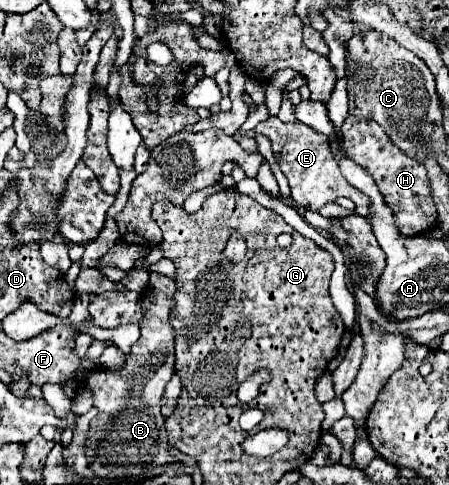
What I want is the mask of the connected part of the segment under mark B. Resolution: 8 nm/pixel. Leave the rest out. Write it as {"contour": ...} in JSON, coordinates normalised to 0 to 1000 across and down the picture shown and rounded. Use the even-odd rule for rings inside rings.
{"contour":[[[336,563],[327,600],[314,608],[318,649],[323,662],[314,666],[314,695],[296,711],[292,728],[278,732],[278,757],[269,765],[234,765],[234,761],[207,761],[189,798],[198,798],[212,814],[207,835],[220,843],[216,860],[203,868],[198,901],[189,909],[189,934],[198,946],[198,959],[212,967],[216,955],[225,959],[296,959],[296,955],[323,955],[323,959],[363,959],[385,955],[390,942],[372,930],[372,893],[363,880],[367,860],[359,856],[359,819],[367,810],[367,794],[376,790],[385,773],[390,753],[390,691],[381,674],[381,637],[385,637],[385,612],[390,612],[390,579],[350,563]]]}

